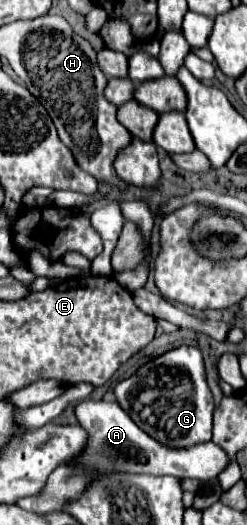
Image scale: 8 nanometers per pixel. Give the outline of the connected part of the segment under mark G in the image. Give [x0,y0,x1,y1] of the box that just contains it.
[114,345,214,447]

